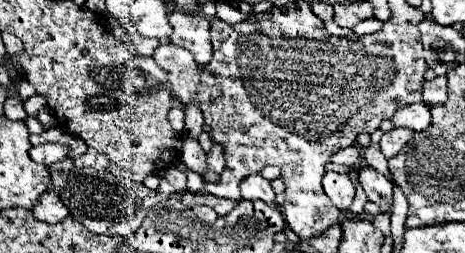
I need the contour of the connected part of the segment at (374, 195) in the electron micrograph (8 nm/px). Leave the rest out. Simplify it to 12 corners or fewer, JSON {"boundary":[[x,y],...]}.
{"boundary":[[373,167],[359,171],[367,199],[381,213],[393,203],[393,181]]}

